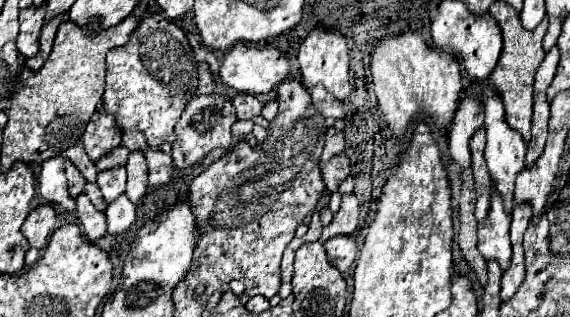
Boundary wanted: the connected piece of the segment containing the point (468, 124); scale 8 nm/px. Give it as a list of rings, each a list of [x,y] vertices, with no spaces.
[[[464,99],[458,103],[458,109],[454,113],[450,131],[448,131],[448,143],[450,143],[450,155],[452,159],[462,165],[462,169],[470,167],[470,147],[468,141],[474,135],[476,129],[484,125],[484,109],[478,99]]]

